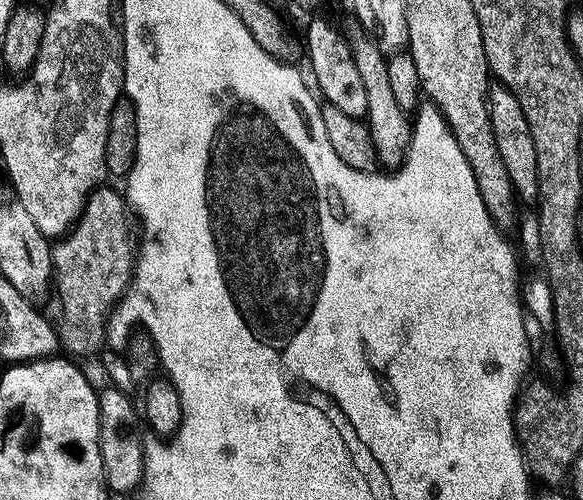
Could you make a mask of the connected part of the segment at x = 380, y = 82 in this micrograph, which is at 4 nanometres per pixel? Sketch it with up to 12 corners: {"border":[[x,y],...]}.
{"border":[[351,36],[367,85],[367,127],[378,161],[405,163],[414,125],[395,100],[372,36]]}

